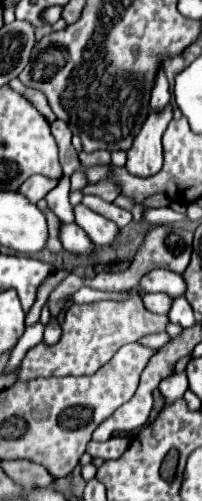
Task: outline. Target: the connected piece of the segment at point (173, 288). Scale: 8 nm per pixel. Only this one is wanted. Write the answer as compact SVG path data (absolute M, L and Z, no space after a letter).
M154 268L140 280L142 292L164 292L170 298L184 294L184 278L176 272L168 272L166 268Z

